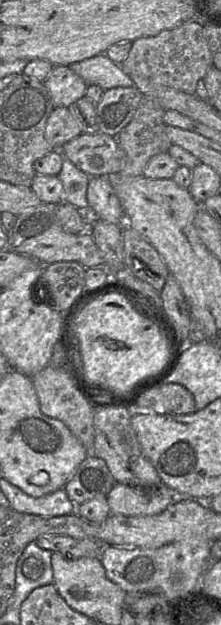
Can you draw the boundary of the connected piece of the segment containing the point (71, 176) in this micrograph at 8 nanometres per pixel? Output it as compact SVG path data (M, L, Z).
M63 155L62 169L57 175L63 185L62 200L81 211L89 211L87 188L90 176Z

